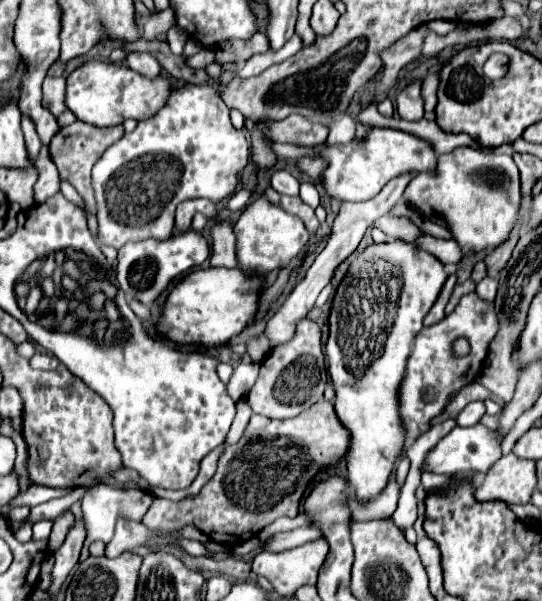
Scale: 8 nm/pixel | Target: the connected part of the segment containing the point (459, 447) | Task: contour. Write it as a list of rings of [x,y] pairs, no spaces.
[[[481,424],[461,428],[455,426],[445,438],[441,438],[425,456],[421,464],[421,472],[435,472],[435,474],[461,474],[467,470],[477,470],[485,474],[497,460],[501,458],[501,438],[497,432],[483,428]]]

